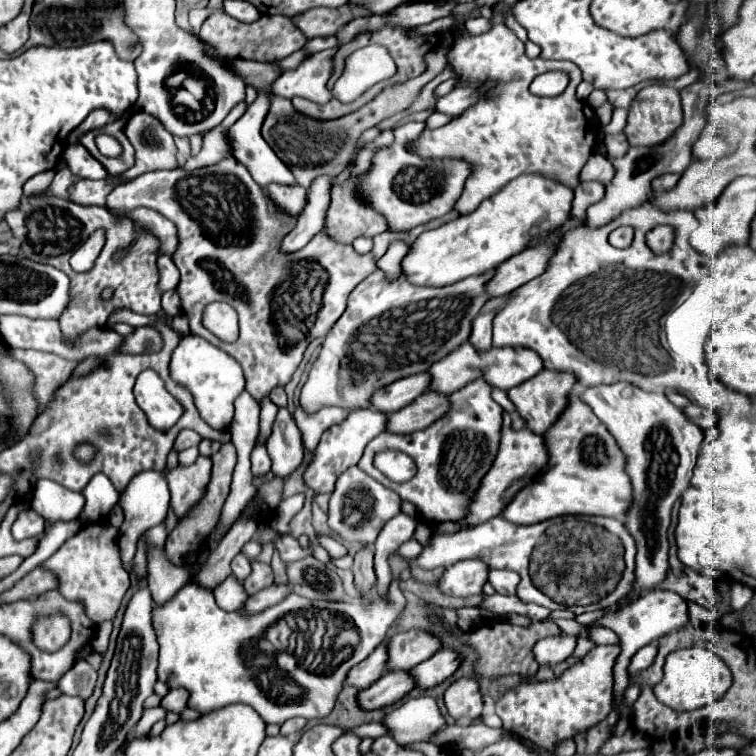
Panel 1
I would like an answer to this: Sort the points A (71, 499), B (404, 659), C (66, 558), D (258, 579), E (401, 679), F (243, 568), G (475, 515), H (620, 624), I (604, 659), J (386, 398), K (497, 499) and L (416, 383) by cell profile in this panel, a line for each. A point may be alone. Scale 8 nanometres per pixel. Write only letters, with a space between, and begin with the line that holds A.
A
B
C
D
E
F
G K
H
I
J L

